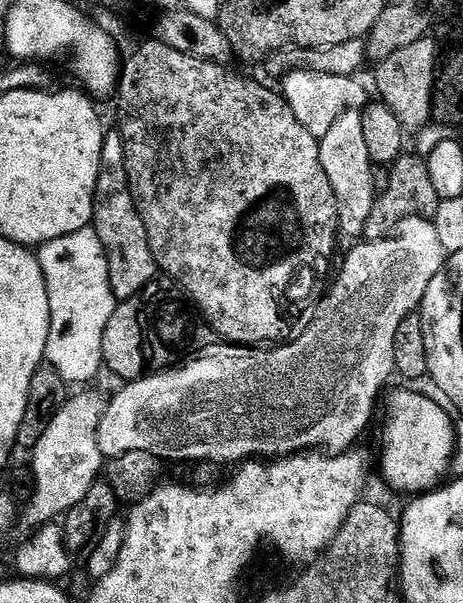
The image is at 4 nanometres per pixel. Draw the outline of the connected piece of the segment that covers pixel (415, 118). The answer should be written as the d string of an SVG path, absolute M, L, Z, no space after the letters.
M427 38L420 42L412 42L412 46L404 46L404 50L396 50L396 54L392 54L392 58L383 60L377 65L378 92L382 95L379 96L381 103L386 104L388 110L392 110L392 114L396 114L396 118L400 118L400 126L410 134L420 131L422 127L425 129L432 120L434 74L440 67L440 52L438 56L438 48L433 44L432 40Z

